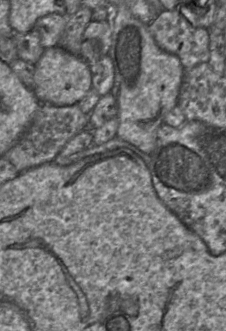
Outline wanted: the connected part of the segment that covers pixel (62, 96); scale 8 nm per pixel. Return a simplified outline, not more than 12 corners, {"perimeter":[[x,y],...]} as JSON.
{"perimeter":[[63,48],[35,64],[40,103],[77,104],[92,89],[89,65]]}

